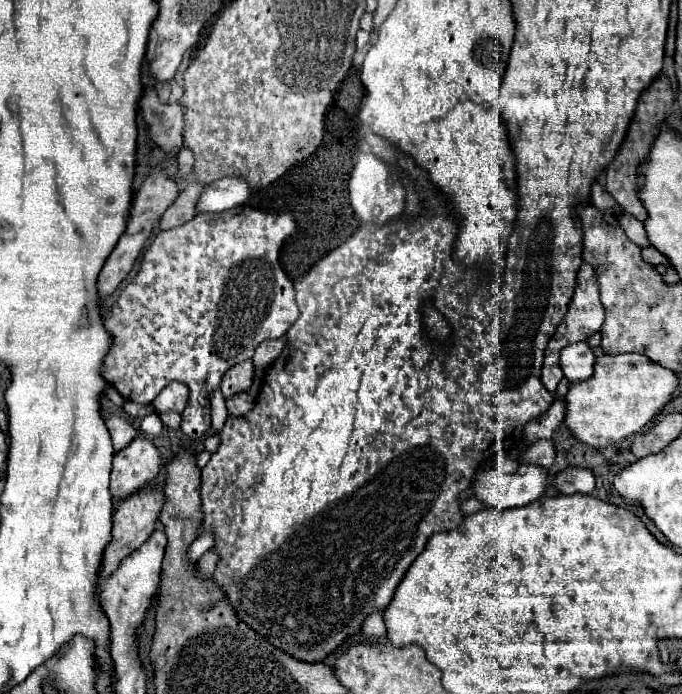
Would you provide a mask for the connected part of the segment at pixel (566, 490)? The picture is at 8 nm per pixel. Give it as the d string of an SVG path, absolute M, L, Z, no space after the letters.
M570 467L562 471L556 477L556 487L562 495L572 495L572 493L592 493L596 487L596 477L590 469L580 469L580 467Z

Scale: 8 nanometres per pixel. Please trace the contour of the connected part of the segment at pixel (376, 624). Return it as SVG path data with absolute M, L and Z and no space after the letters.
M374 611L370 619L362 625L362 633L366 635L368 641L384 641L386 639L386 627L382 621L382 611Z

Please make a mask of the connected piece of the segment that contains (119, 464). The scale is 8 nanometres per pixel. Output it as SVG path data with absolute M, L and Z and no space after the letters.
M136 437L128 447L114 455L112 483L110 493L116 501L124 501L136 491L152 485L160 471L160 451L158 447L144 439Z

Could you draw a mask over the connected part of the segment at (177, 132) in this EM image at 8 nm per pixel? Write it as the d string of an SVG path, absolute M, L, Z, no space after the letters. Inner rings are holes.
M146 87L140 99L140 113L150 127L150 137L168 153L176 155L182 145L184 109L182 103L160 103L154 87Z

